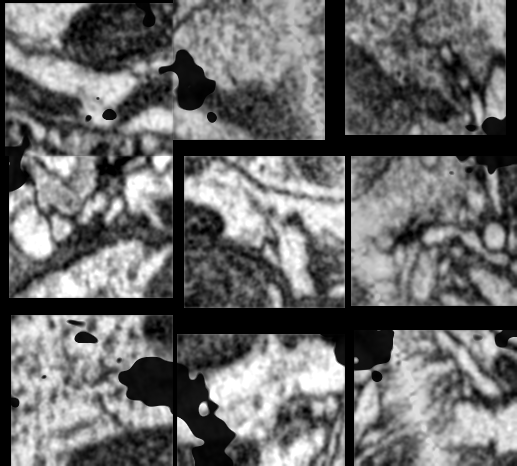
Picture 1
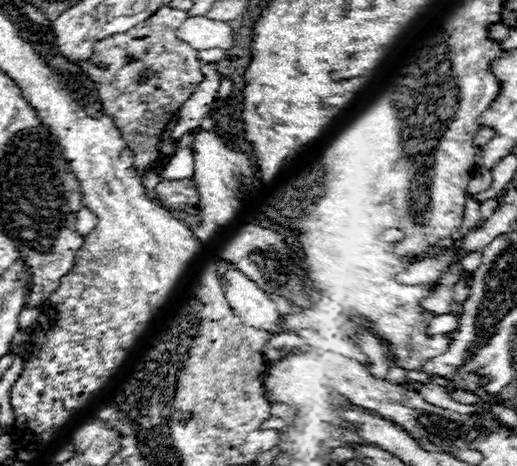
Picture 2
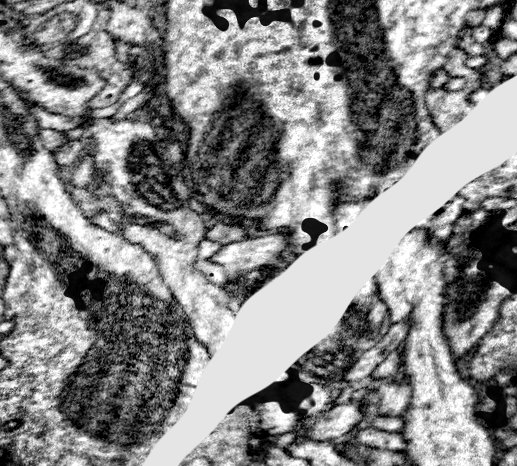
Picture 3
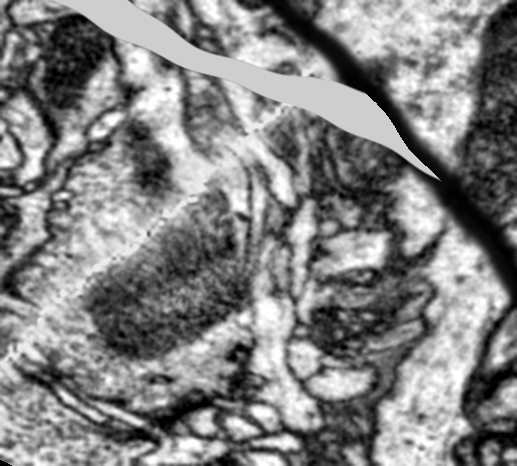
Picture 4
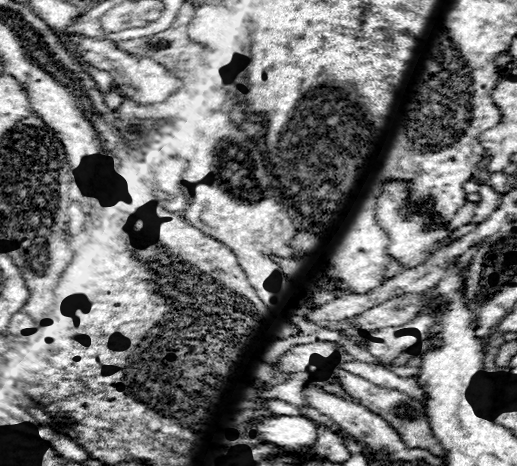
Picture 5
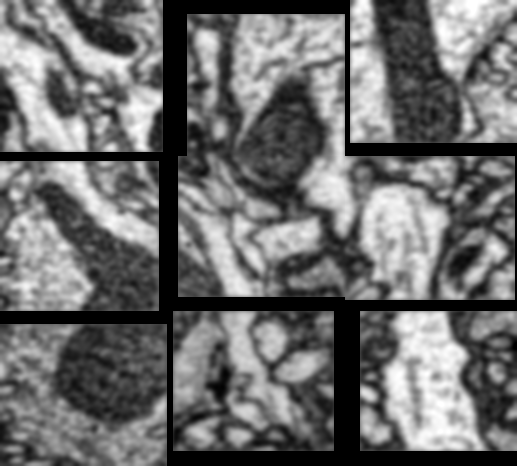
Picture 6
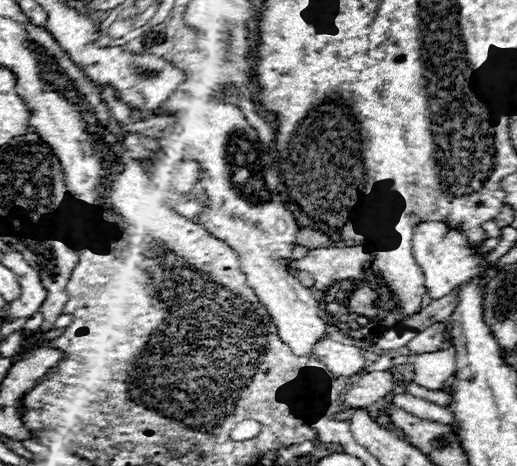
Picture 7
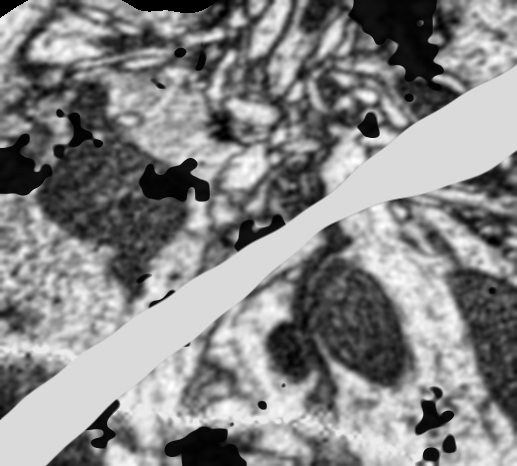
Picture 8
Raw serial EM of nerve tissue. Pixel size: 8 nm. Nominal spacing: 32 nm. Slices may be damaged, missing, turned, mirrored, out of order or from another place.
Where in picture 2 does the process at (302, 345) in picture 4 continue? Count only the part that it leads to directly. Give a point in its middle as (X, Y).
(249, 303)

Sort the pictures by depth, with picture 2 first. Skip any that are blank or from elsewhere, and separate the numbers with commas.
2, 8, 1, 5, 7, 3, 6, 4

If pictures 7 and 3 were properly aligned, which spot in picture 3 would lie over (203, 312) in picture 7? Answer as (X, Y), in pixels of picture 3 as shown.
(132, 326)

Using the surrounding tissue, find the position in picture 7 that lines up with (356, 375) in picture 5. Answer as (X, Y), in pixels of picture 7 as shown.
(401, 406)

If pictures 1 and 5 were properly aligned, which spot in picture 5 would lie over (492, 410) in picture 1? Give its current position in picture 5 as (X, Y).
(443, 388)

